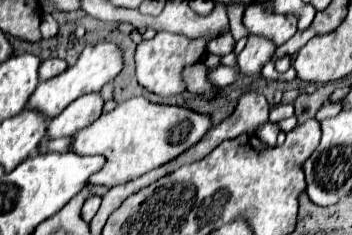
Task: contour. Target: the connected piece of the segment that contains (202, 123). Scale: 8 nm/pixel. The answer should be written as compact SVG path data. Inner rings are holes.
M132 97L76 133L72 151L76 151L78 155L104 155L108 163L104 165L104 169L92 175L90 185L114 187L176 159L176 155L196 145L210 127L212 117L206 113L198 113L178 105L150 103L146 97Z

